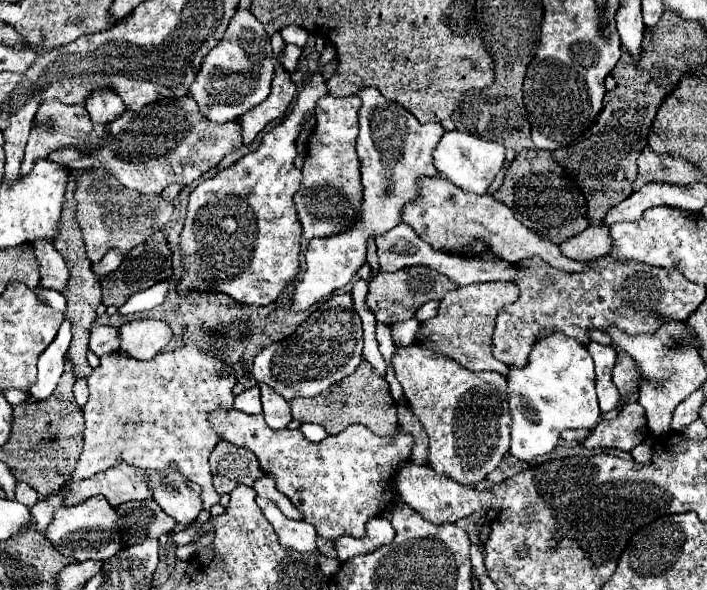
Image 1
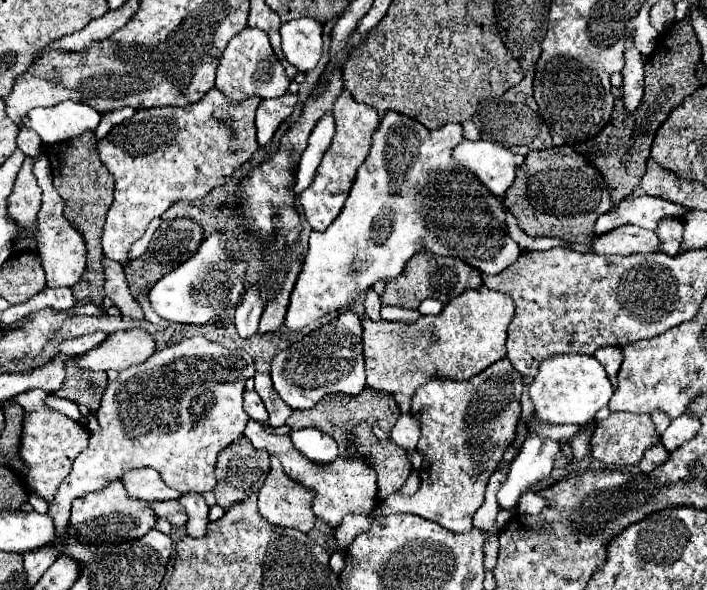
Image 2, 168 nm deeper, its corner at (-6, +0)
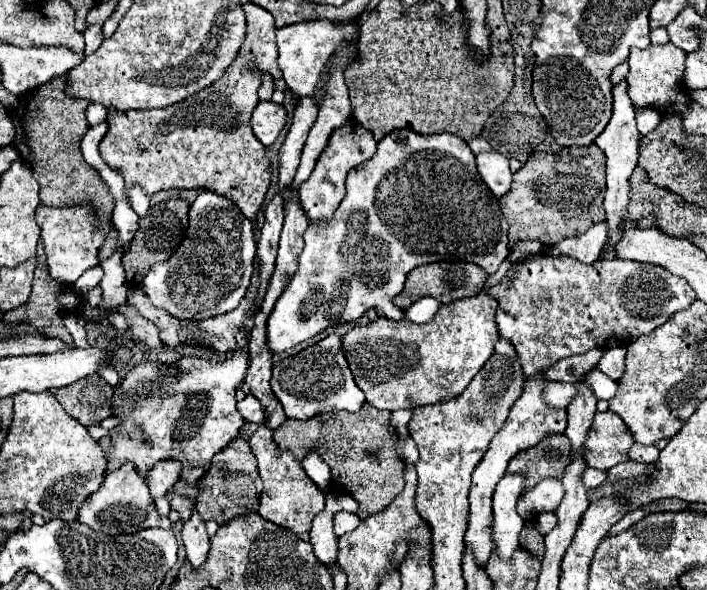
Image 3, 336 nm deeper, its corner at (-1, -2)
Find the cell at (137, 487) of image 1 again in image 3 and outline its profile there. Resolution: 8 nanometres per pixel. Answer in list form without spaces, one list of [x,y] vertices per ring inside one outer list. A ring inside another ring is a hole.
[[[166,458],[166,460],[160,460],[148,474],[146,478],[146,484],[152,492],[154,498],[160,498],[160,496],[166,496],[172,486],[176,484],[176,480],[180,478],[182,474],[182,462],[176,460],[176,458]]]

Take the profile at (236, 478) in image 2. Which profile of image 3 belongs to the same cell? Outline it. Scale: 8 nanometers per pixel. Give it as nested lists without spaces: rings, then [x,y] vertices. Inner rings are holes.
[[[242,438],[230,442],[224,450],[220,450],[212,458],[212,466],[204,474],[202,482],[204,482],[204,492],[200,492],[196,498],[196,512],[202,516],[204,522],[214,520],[218,524],[226,524],[232,518],[258,510],[260,494],[262,494],[262,480],[258,474],[254,454],[250,452],[248,442]]]

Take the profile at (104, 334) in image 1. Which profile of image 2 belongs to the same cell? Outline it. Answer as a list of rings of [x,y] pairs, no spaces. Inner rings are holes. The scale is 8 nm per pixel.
[[[93,332],[93,334],[87,334],[87,336],[81,336],[81,338],[75,338],[75,340],[67,340],[61,344],[61,352],[71,356],[71,354],[85,354],[89,350],[93,350],[95,346],[99,346],[109,334],[107,332]]]

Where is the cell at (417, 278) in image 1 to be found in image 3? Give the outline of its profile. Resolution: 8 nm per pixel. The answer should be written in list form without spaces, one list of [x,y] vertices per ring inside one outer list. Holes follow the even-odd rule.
[[[436,262],[436,264],[418,266],[408,274],[404,290],[402,290],[402,294],[398,294],[394,298],[394,304],[408,310],[412,306],[414,298],[420,300],[424,296],[432,296],[442,304],[450,304],[450,302],[460,300],[460,298],[476,296],[482,290],[486,278],[488,278],[488,274],[480,266],[474,266],[474,264],[468,264],[468,262]]]

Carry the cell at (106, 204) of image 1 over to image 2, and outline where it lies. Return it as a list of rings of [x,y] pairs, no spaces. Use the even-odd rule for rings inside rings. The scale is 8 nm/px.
[[[103,256],[101,264],[105,272],[105,294],[111,298],[111,302],[121,310],[123,316],[143,318],[143,308],[139,306],[137,300],[133,300],[121,264],[115,260],[109,260],[107,256]]]

